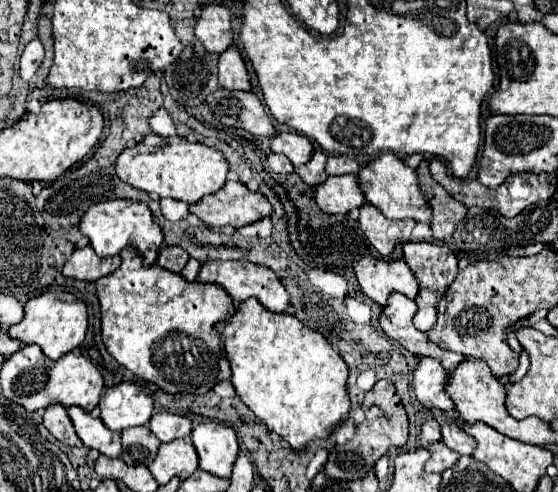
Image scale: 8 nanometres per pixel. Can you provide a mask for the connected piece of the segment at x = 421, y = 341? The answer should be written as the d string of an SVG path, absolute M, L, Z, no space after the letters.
M391 293L387 299L387 305L381 311L379 327L389 337L395 339L401 347L405 347L413 355L427 355L439 359L443 369L453 369L453 365L459 365L465 357L459 353L451 353L445 349L439 349L431 341L427 341L427 335L413 327L413 315L415 315L415 301L401 293Z

